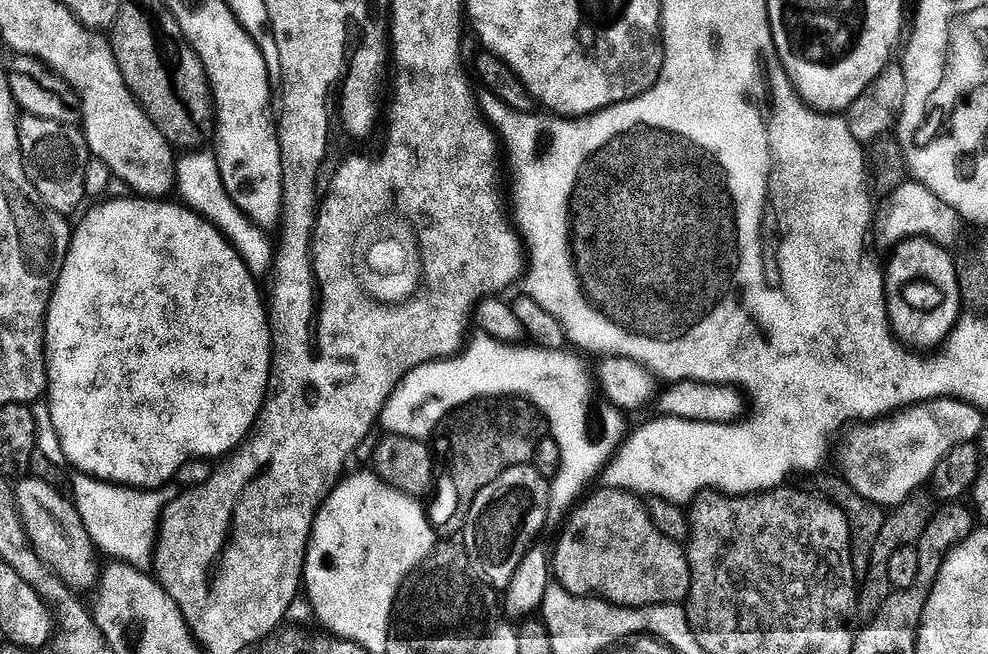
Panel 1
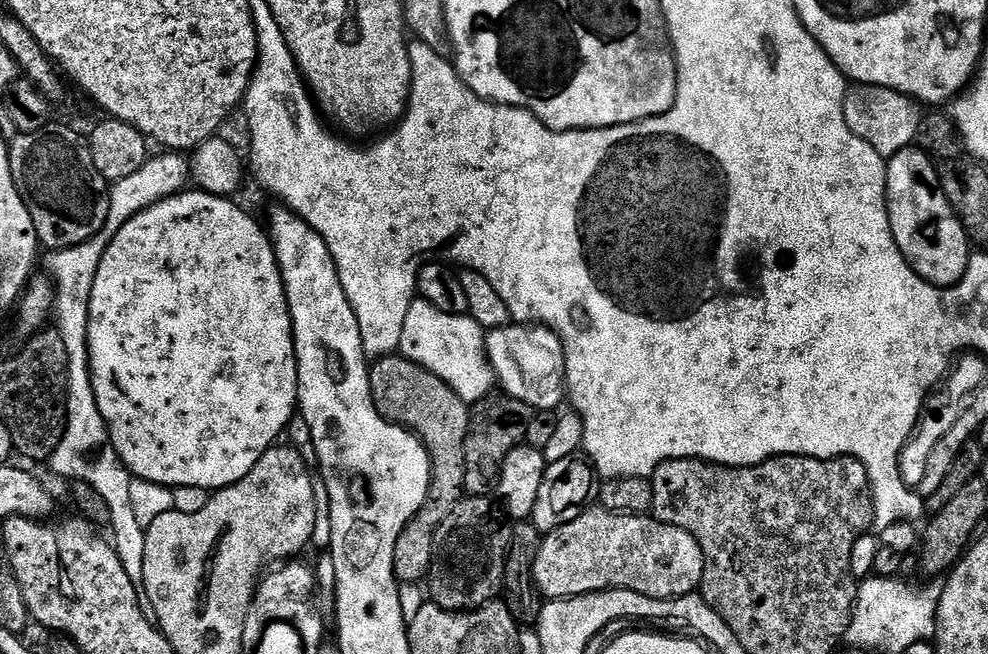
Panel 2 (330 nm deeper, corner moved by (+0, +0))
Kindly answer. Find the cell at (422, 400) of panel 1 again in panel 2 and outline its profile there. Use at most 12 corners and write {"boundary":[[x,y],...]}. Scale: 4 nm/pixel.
{"boundary":[[419,298],[399,351],[477,404],[493,391],[485,329]]}

